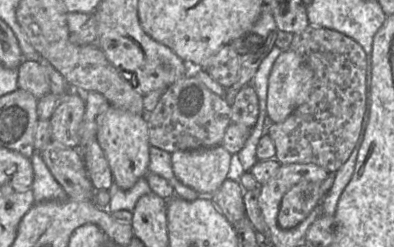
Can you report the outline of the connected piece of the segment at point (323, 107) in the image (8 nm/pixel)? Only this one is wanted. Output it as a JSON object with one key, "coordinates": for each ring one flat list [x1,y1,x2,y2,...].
{"coordinates":[[310,26,294,34,290,49,298,53,314,73,313,88,308,100,297,107,283,122,266,130,276,149,280,164,315,164,335,173,350,157,359,137,366,110,367,56,352,38,336,30]]}

